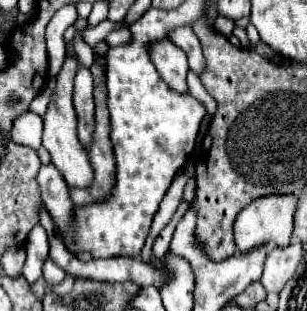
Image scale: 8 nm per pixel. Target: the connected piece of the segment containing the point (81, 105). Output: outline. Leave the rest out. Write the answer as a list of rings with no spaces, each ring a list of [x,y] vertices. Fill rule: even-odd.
[[[79,67],[75,75],[75,93],[73,103],[77,111],[77,137],[87,147],[91,143],[95,131],[95,103],[93,103],[93,75],[89,75],[89,67]]]

